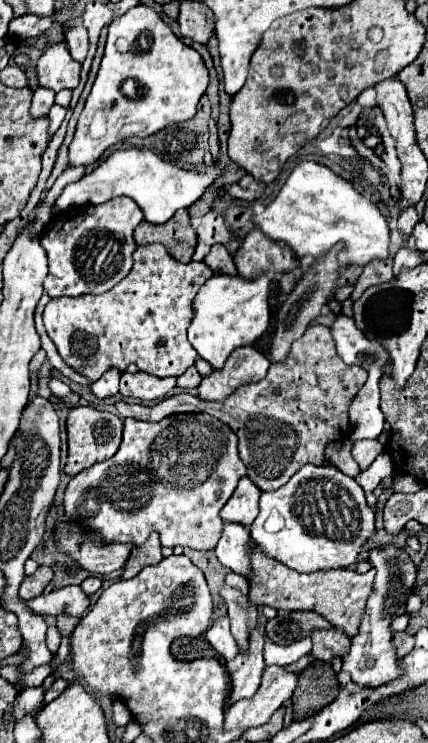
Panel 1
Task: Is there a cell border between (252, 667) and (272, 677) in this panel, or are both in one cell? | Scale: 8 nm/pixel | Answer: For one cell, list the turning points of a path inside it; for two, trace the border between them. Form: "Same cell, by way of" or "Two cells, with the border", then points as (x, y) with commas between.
Two cells, with the border (228, 704), (252, 697), (261, 684), (263, 671), (266, 669), (266, 666)

